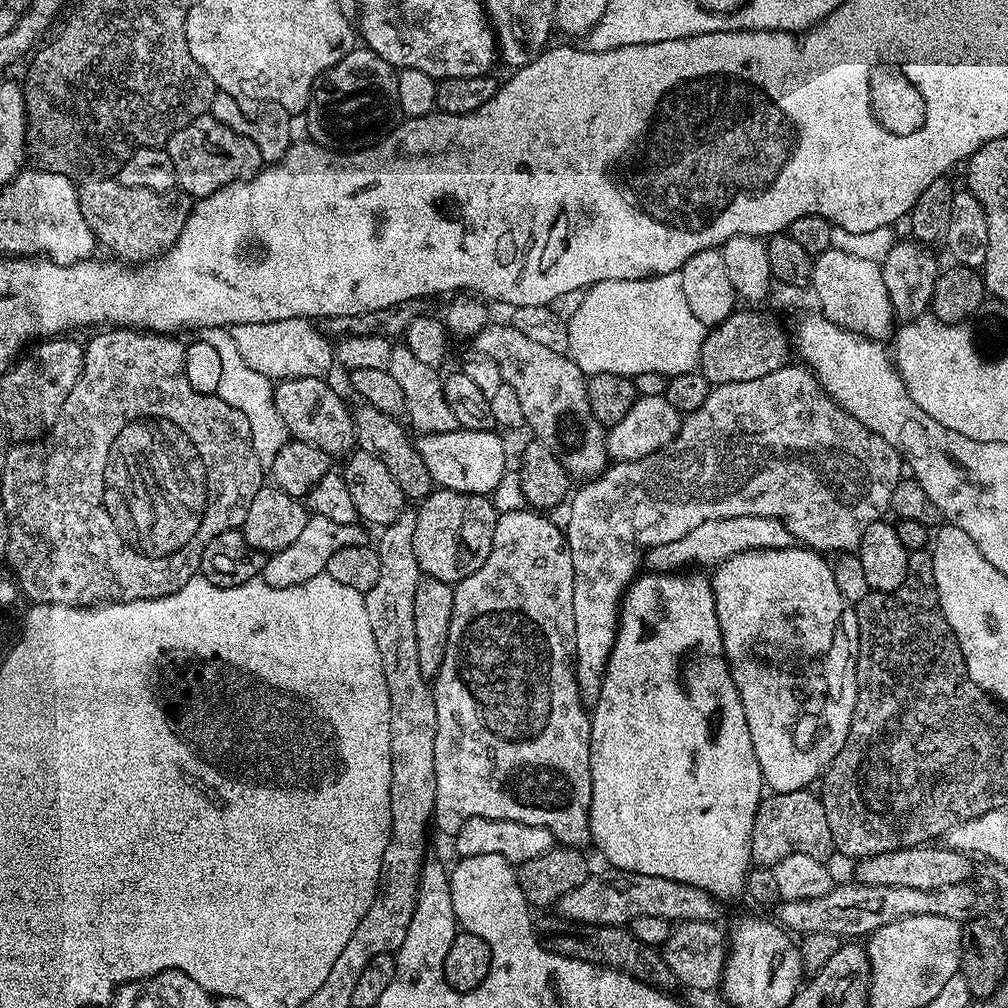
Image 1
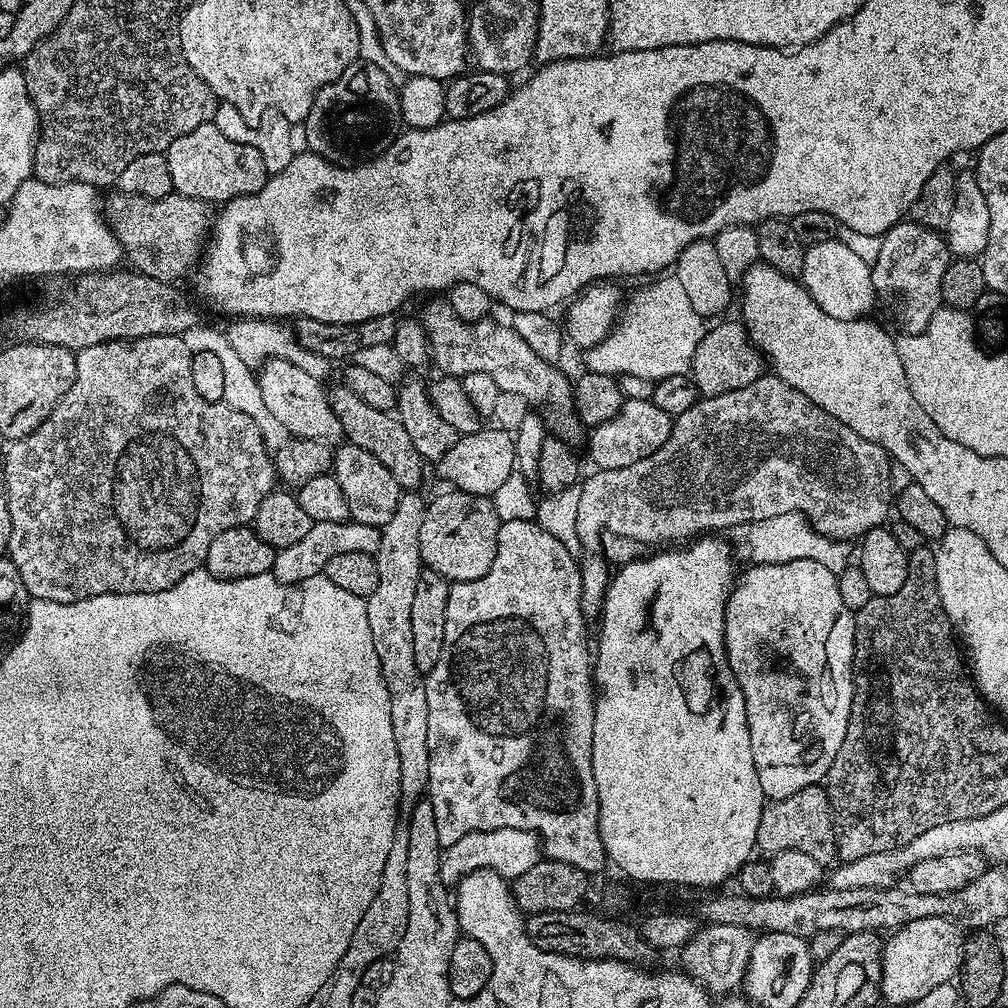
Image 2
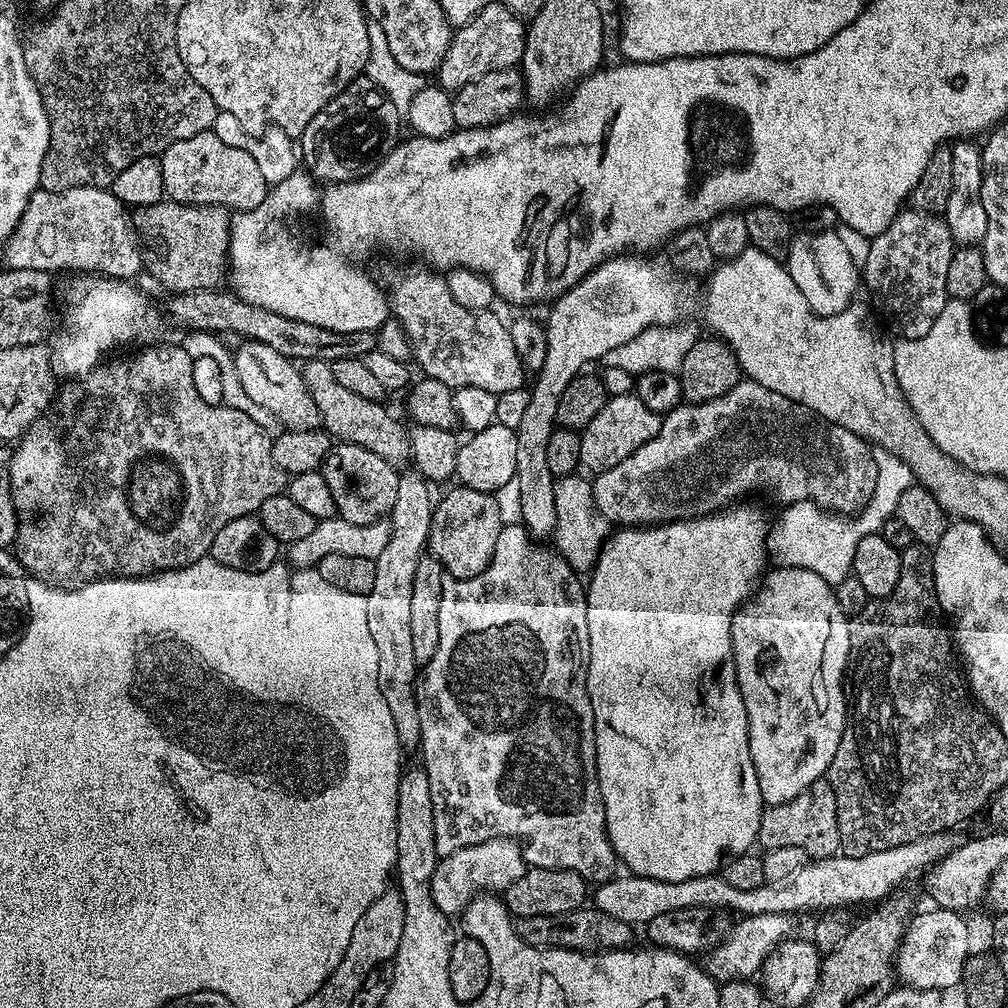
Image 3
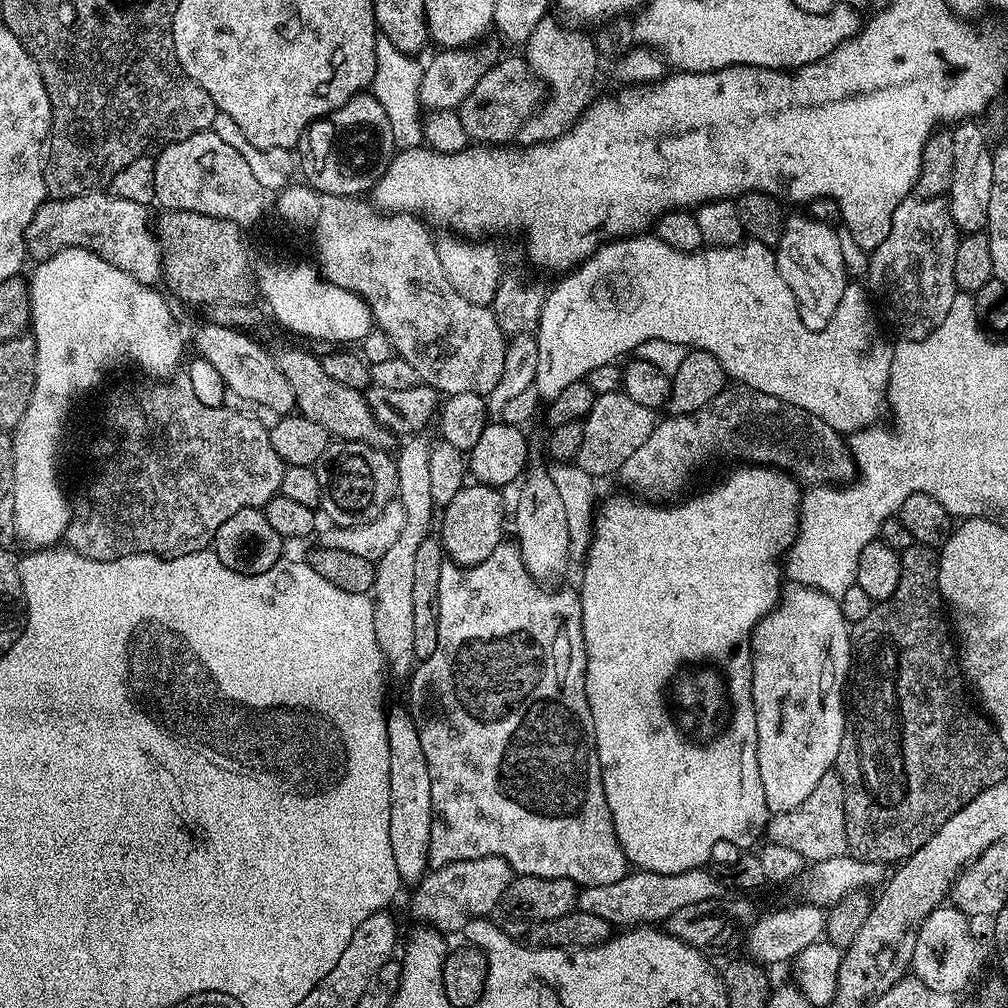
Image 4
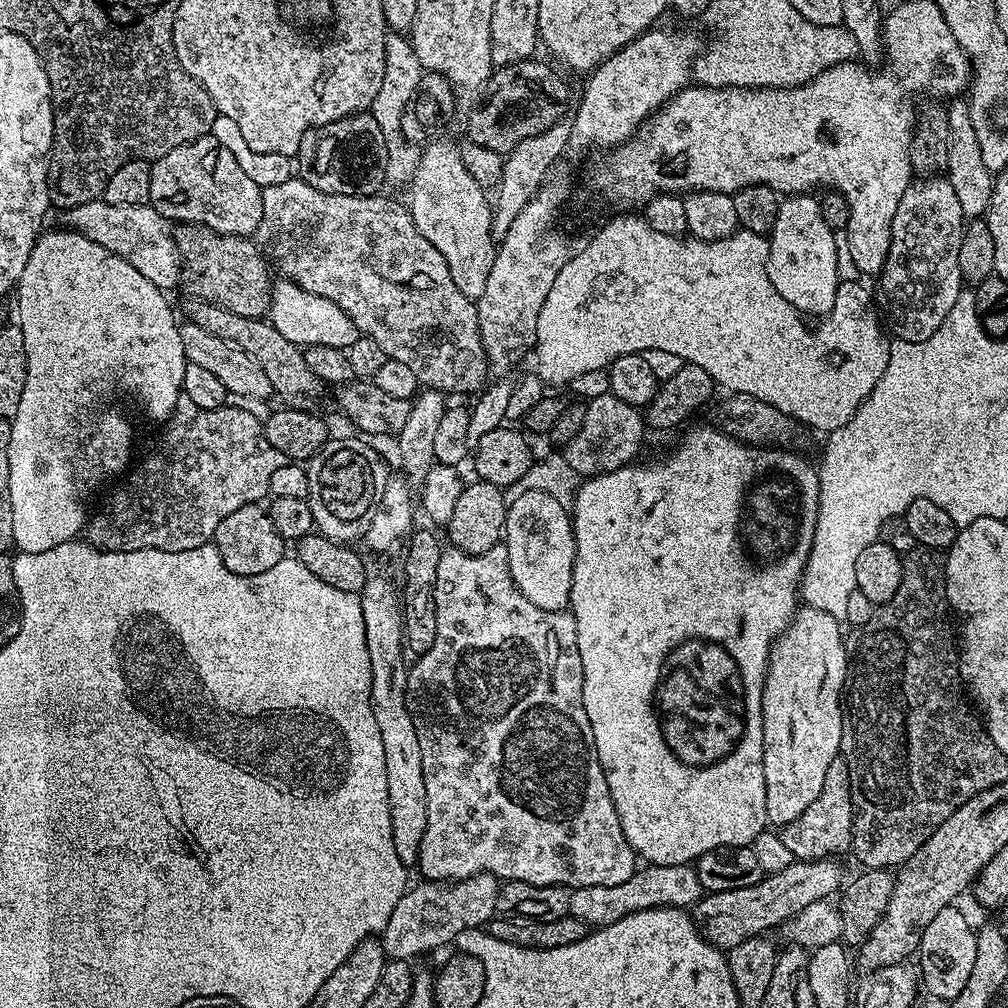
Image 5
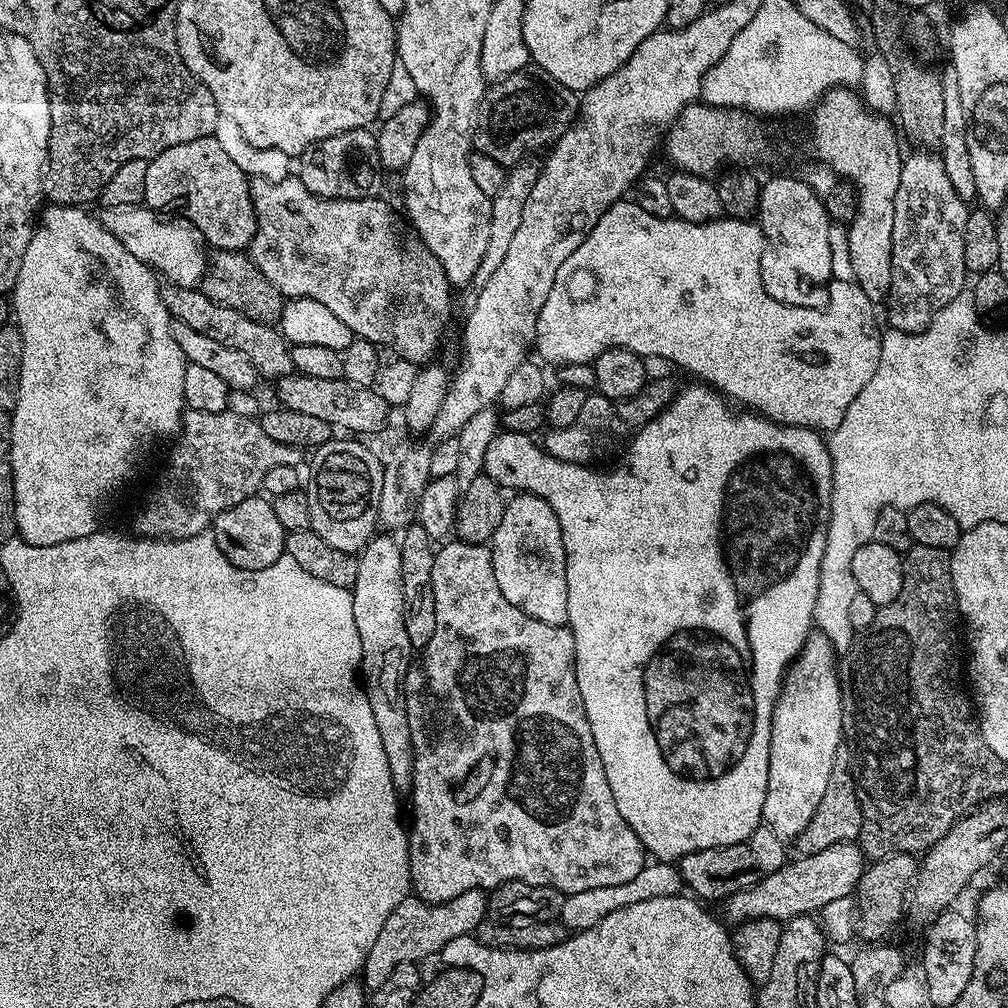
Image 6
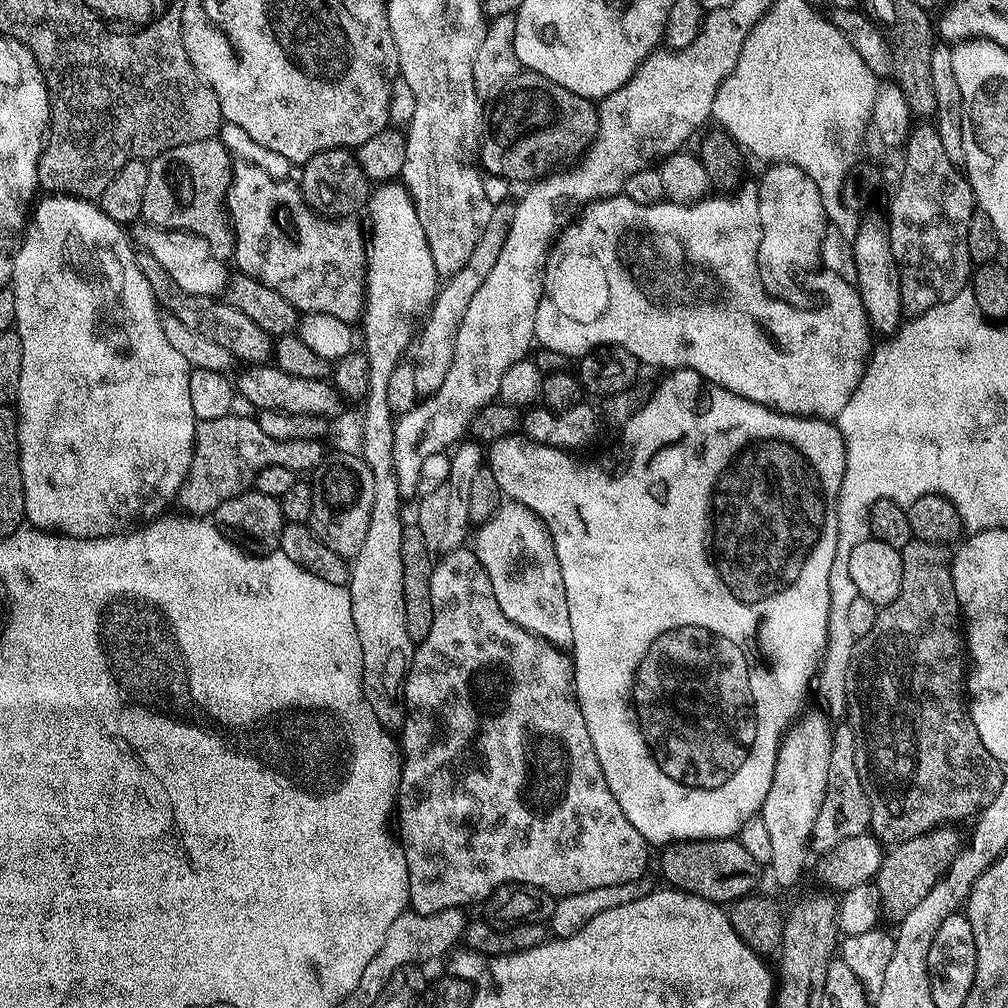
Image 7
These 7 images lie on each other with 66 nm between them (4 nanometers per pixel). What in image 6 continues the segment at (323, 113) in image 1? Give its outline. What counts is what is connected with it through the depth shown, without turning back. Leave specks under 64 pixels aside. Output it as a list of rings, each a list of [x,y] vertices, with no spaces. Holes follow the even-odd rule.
[[[368,128],[346,130],[307,148],[302,157],[304,169],[298,178],[316,196],[326,200],[367,200],[380,188],[380,159],[376,157],[376,138]]]

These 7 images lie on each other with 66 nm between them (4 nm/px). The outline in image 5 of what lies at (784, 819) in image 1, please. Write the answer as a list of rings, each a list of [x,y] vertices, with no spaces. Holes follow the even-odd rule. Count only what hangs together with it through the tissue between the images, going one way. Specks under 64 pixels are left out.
[[[843,758],[830,762],[830,770],[826,770],[826,782],[822,782],[822,790],[818,790],[818,798],[794,818],[794,822],[783,825],[779,829],[782,842],[790,849],[790,854],[797,860],[827,860],[839,857],[839,852],[847,853],[852,846],[852,827],[854,826],[854,806],[850,794],[850,770]]]

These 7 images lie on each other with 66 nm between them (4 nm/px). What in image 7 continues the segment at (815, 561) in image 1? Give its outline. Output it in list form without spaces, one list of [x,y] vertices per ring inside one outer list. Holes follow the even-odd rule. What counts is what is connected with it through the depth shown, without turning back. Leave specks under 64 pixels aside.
[[[823,711],[808,712],[799,717],[785,731],[780,749],[776,755],[774,778],[770,782],[770,794],[761,806],[758,815],[766,822],[770,842],[774,849],[771,867],[780,868],[788,880],[796,880],[804,870],[804,863],[810,857],[809,844],[812,838],[814,818],[826,798],[828,771],[830,770],[830,746],[832,729],[829,717]]]

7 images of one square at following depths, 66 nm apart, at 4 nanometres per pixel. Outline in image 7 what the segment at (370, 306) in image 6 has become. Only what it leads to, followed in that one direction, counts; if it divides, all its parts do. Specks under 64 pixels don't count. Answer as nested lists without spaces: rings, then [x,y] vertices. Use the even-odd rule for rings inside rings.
[[[243,162],[232,169],[226,211],[236,234],[234,261],[243,275],[252,276],[282,294],[286,302],[296,307],[297,313],[321,312],[349,322],[361,319],[366,301],[366,232],[355,224],[355,219],[321,216],[304,201],[295,183],[272,180],[266,170]]]

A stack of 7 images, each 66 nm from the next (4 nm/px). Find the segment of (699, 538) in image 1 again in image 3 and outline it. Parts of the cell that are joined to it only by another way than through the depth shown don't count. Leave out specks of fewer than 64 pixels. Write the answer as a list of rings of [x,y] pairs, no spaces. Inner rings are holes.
[[[883,450],[877,451],[875,457],[874,494],[855,515],[829,512],[828,509],[820,508],[809,500],[787,505],[783,509],[784,513],[774,520],[768,529],[766,552],[773,565],[814,570],[814,574],[818,574],[833,586],[841,584],[845,578],[852,575],[854,550],[858,550],[858,542],[862,542],[862,538],[867,536],[877,535],[883,529],[884,523],[895,517],[902,490],[914,483],[912,470],[906,461]]]

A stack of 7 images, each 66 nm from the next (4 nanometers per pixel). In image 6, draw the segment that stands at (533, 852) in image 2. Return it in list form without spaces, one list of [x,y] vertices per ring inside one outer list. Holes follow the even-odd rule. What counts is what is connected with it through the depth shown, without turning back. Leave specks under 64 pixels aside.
[[[481,889],[466,890],[458,898],[450,898],[445,904],[427,904],[424,900],[409,894],[405,900],[398,902],[386,918],[386,926],[378,934],[378,942],[370,946],[370,954],[362,969],[362,983],[365,989],[374,990],[390,978],[390,970],[396,964],[416,964],[435,952],[445,951],[450,938],[471,936],[476,928],[488,916],[488,898]]]

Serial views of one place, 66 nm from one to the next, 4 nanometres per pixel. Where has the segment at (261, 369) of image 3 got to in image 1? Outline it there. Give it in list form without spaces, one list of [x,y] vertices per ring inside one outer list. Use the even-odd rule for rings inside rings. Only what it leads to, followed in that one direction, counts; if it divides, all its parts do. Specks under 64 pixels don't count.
[[[318,377],[281,379],[274,388],[276,405],[291,439],[310,442],[330,457],[344,458],[357,447],[356,421],[353,409],[344,405],[343,398],[328,383]]]

